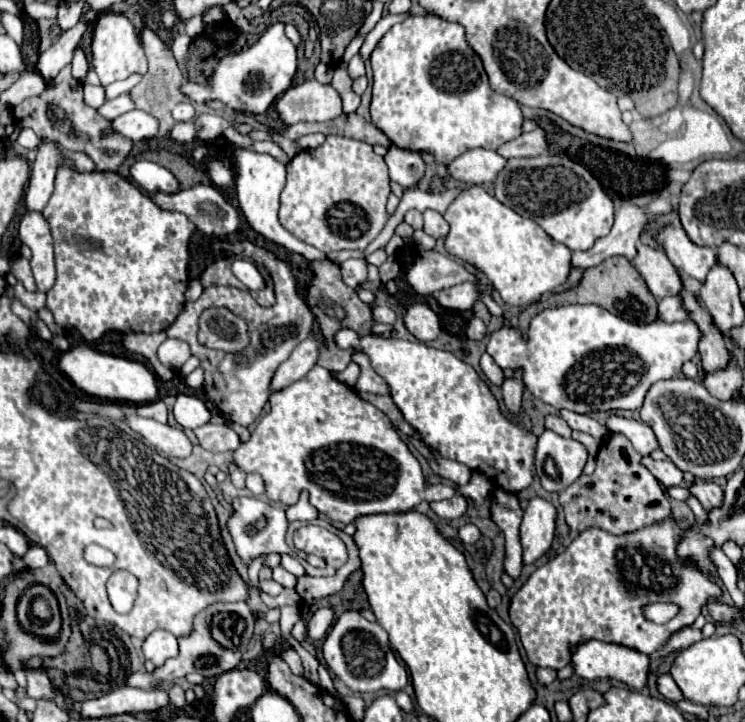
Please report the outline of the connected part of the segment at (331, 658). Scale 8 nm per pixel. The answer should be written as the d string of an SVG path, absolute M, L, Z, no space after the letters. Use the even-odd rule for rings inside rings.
M344 611L332 625L324 641L324 661L338 679L342 679L350 691L376 693L380 689L402 691L408 683L404 665L396 659L388 643L388 633L378 625L366 621L358 611Z

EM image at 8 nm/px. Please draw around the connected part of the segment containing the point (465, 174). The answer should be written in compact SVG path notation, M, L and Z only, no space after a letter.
M470 149L448 165L448 173L464 183L492 183L506 167L506 159L490 149Z

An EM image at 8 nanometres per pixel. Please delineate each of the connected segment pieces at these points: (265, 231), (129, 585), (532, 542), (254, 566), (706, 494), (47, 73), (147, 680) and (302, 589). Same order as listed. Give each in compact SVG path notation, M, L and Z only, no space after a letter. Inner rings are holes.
M236 147L232 151L232 167L234 167L234 189L238 195L240 209L256 233L286 247L292 253L304 255L308 261L330 261L328 255L324 255L322 251L306 243L300 243L296 237L292 237L278 221L278 197L286 183L286 165L280 159L270 157L268 153L256 153L256 151Z
M114 571L108 581L108 597L118 613L128 613L136 601L138 579L128 571Z
M540 497L530 501L520 527L524 563L534 563L540 555L550 549L556 531L556 517L558 511L550 501Z
M262 554L253 559L248 567L248 576L250 578L250 586L259 588L259 572L264 566L267 555Z
M696 479L690 485L690 493L702 503L702 507L706 511L714 509L714 507L722 507L724 503L724 489L712 481L704 481L704 479Z
M84 3L84 9L82 9L82 15L80 15L80 21L70 29L70 31L64 31L60 41L54 43L48 51L40 53L38 57L38 63L36 63L36 71L46 79L54 79L70 61L72 61L72 53L76 49L76 43L82 39L84 31L88 29L88 23L86 23L86 11L90 9L90 3Z
M214 603L212 607L208 607L206 611L202 611L200 615L196 615L192 635L188 635L188 637L184 637L184 639L178 639L178 643L180 643L180 655L178 655L176 659L168 659L168 663L166 663L164 667L158 667L154 673L134 673L134 675L130 675L130 677L128 677L128 685L132 685L132 687L154 687L154 683L158 683L158 681L170 683L170 681L180 679L180 677L184 677L184 675L188 675L188 673L200 673L200 675L204 675L204 677L218 677L218 675L222 675L222 673L226 673L226 671L232 671L232 669L242 661L242 655L244 655L246 645L248 645L248 641L250 641L250 637L252 637L252 631L254 631L254 623L250 621L248 615L250 615L250 609L246 607L246 603ZM230 605L238 605L238 609L230 611ZM222 611L238 613L242 619L248 619L248 621L246 621L246 635L242 637L242 643L240 643L240 647L236 647L236 649L226 649L226 647L222 647L222 645L220 645L218 641L214 641L212 635L210 635L210 621L212 621L212 617L214 617L216 613L222 613Z
M318 519L316 521L318 525L322 527L328 527L332 529L350 549L350 559L346 563L346 567L340 567L332 577L310 577L310 575L304 575L304 579L298 579L298 585L296 585L296 591L298 595L304 599L304 601L310 601L310 599L320 599L320 597L328 597L328 595L334 595L338 593L346 579L350 577L350 573L354 573L356 569L362 567L362 561L360 561L360 555L358 555L358 547L356 543L352 541L350 535L346 535L344 531L336 529L336 527L330 527L330 523L326 519Z

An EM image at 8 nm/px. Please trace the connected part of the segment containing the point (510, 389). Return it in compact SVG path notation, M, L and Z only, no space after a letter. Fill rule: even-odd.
M516 369L512 377L504 377L502 383L502 395L506 409L514 415L518 415L522 407L522 391L524 391L524 381L522 381L522 369Z

